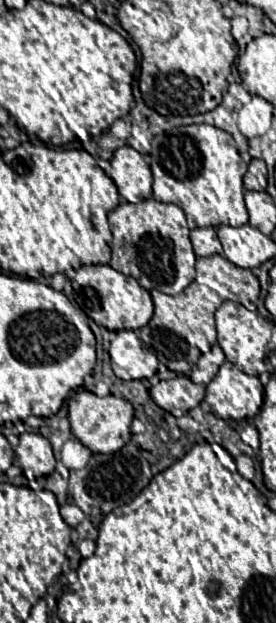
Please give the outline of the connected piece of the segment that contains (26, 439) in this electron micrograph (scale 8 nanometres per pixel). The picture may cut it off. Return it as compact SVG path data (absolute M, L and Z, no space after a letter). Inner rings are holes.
M32 432L20 434L16 458L28 481L52 474L54 466L56 466L50 442L44 436L32 434Z

